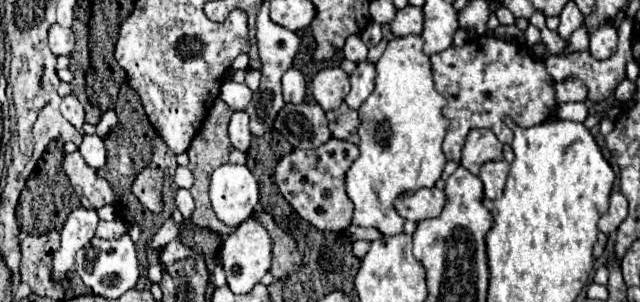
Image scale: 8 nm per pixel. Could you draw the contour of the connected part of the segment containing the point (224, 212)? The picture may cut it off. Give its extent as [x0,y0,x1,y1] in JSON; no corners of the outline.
[210,164,258,228]

